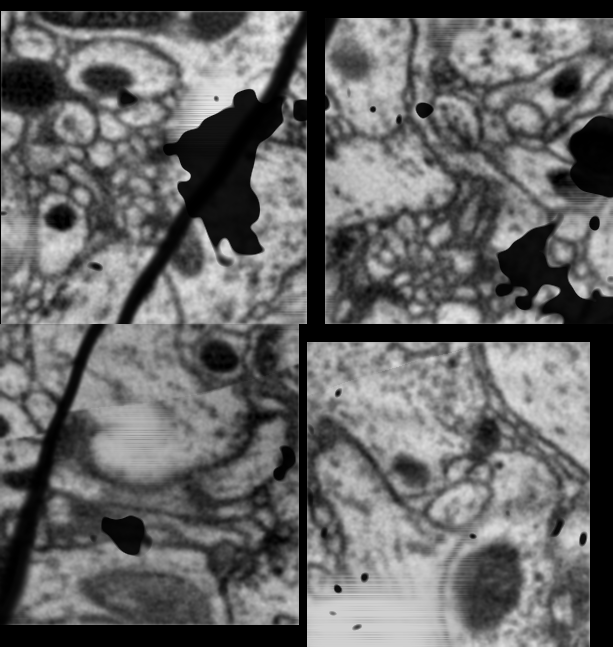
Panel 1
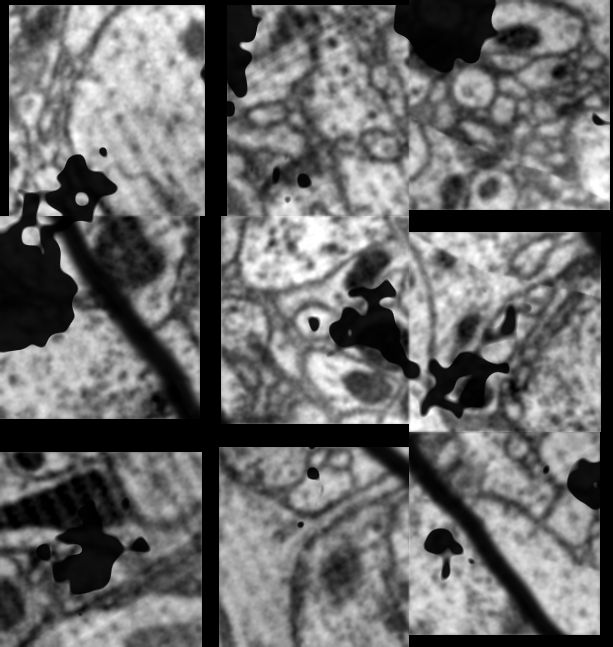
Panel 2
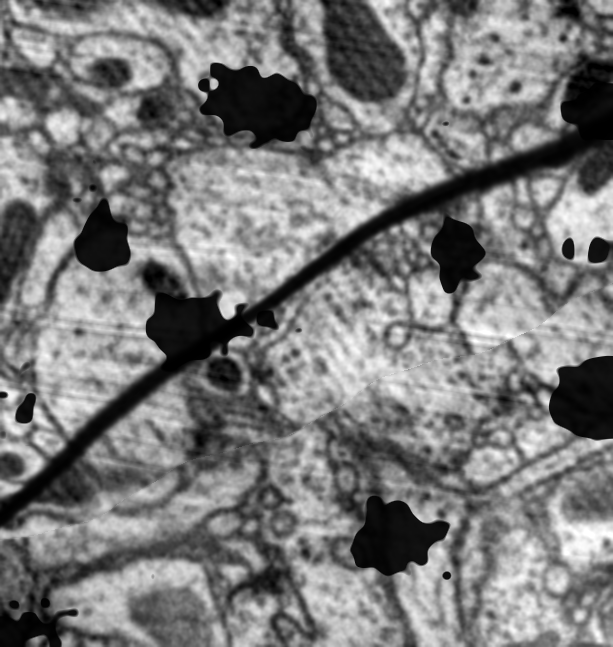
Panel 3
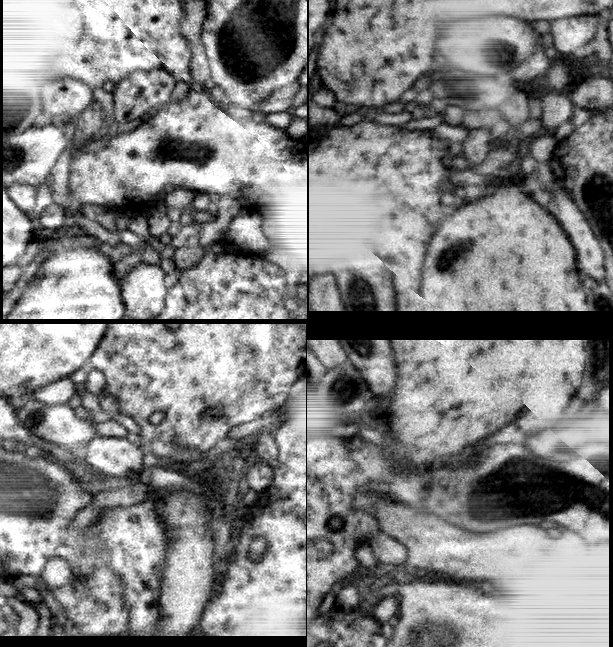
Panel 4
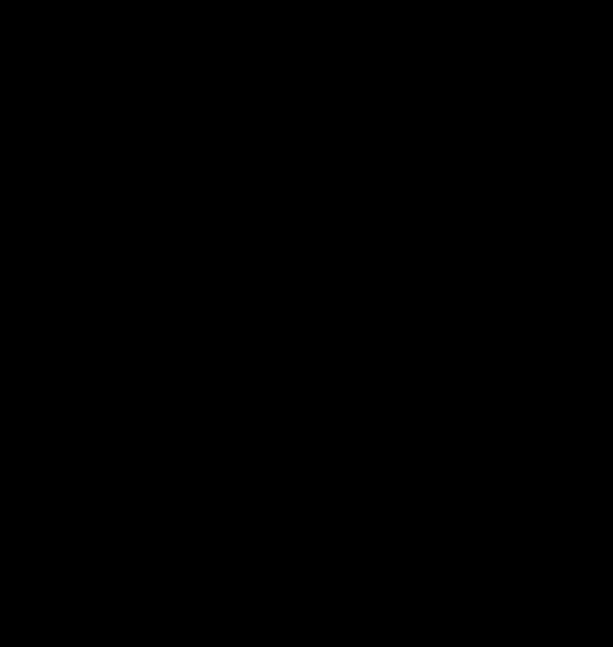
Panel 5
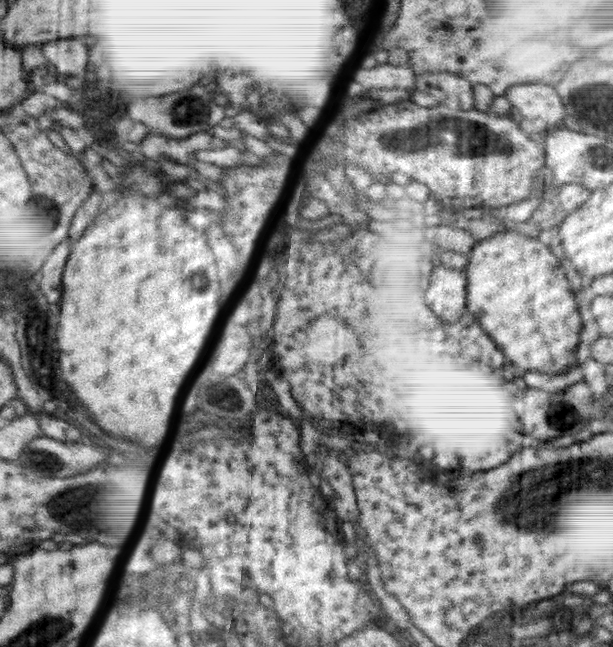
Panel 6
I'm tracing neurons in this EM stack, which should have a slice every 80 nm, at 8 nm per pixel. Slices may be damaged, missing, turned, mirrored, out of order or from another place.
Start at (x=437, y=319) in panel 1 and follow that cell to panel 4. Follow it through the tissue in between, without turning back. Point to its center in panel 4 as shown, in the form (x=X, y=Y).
(x=144, y=291)

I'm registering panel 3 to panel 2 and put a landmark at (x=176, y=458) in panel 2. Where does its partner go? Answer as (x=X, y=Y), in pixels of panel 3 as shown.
(x=121, y=428)

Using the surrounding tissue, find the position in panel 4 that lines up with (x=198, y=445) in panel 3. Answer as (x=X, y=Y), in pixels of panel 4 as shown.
(x=368, y=459)

